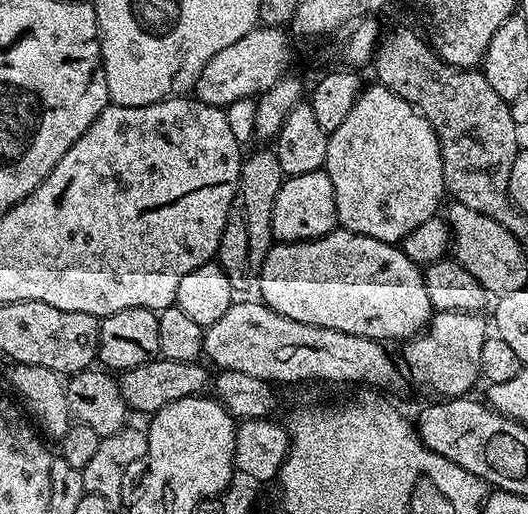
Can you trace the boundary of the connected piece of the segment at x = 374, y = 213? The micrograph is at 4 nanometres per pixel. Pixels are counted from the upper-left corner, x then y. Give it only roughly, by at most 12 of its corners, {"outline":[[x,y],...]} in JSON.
{"outline":[[367,85],[329,131],[338,226],[401,243],[447,197],[430,121]]}

